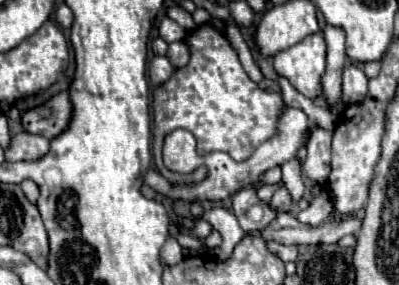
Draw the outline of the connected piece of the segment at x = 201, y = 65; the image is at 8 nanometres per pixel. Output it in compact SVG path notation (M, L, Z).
M201 24L197 30L187 34L185 42L191 48L191 60L187 66L179 68L173 78L165 84L155 88L153 92L153 114L155 114L155 128L153 128L153 160L157 170L171 182L171 184L199 184L207 178L207 168L201 166L193 174L181 176L171 174L161 162L161 146L165 134L175 128L189 130L197 138L197 152L227 152L233 160L241 162L247 160L253 150L265 142L265 138L275 134L275 126L279 120L281 110L285 108L283 98L275 92L261 90L249 76L243 72L241 62L235 50L229 46L227 38L211 28L209 24Z

